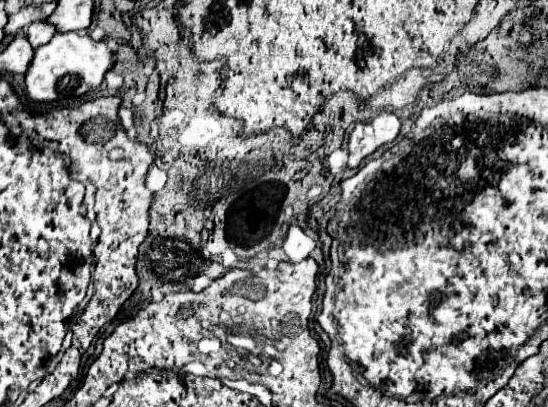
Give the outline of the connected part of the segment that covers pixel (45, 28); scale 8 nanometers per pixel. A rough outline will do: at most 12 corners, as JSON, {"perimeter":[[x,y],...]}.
{"perimeter":[[47,22],[27,26],[25,36],[33,48],[47,44],[55,26]]}

